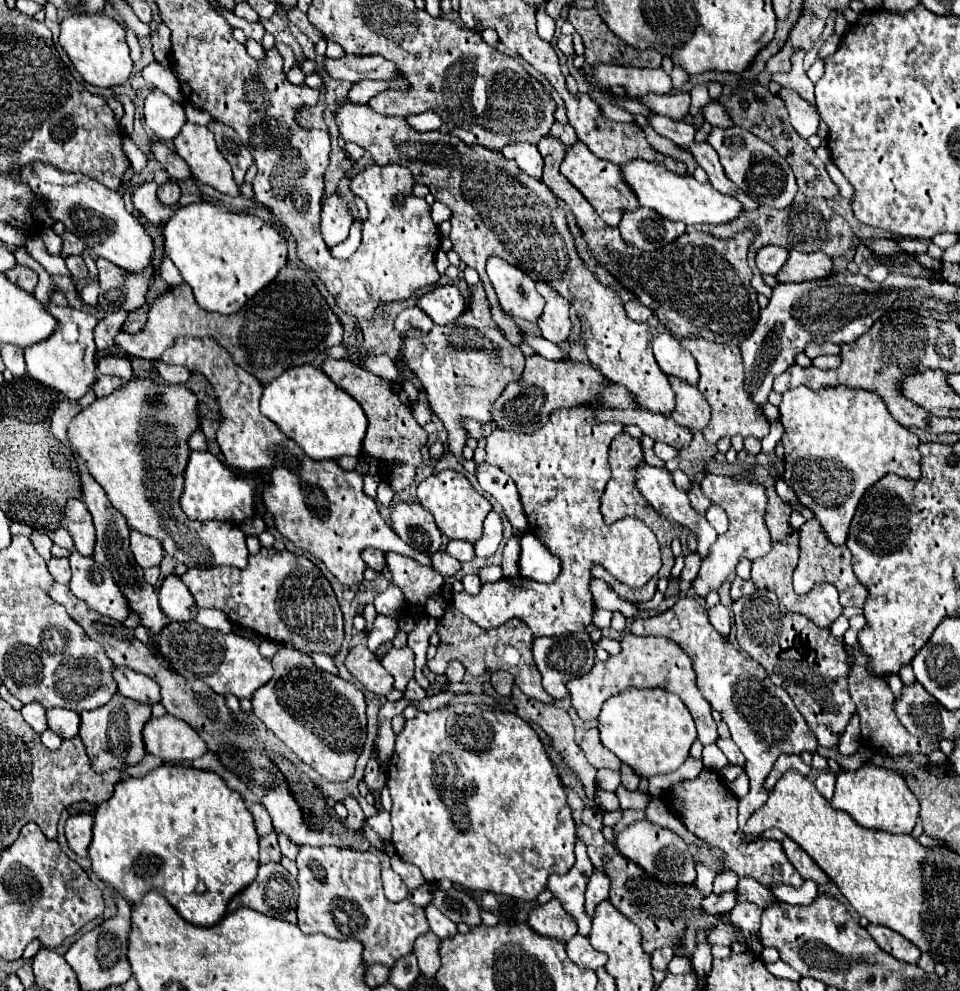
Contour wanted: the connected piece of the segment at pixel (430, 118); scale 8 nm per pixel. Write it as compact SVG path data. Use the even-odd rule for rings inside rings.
M432 111L420 113L420 115L408 115L406 121L410 121L412 129L418 129L418 131L436 131L442 125L442 119Z

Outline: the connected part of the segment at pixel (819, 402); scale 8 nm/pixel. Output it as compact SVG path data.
M836 385L834 389L794 389L782 395L780 421L784 425L782 443L786 447L784 457L784 479L794 489L798 501L808 507L820 521L832 545L844 545L848 539L848 527L854 509L864 495L864 491L874 485L882 475L896 473L906 479L920 477L922 455L918 451L918 437L902 427L886 409L884 401L870 391L850 389L846 385Z

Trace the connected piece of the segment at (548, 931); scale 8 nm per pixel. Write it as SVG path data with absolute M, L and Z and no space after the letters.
M550 899L548 903L530 911L528 925L542 937L554 937L562 943L568 943L576 933L574 919L562 909L558 899Z

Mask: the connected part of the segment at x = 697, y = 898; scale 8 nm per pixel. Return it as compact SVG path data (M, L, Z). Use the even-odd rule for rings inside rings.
M584 823L578 825L578 839L588 847L588 857L592 859L594 867L610 875L610 895L608 899L612 905L626 915L632 923L636 923L642 929L642 947L648 955L652 955L656 949L670 947L678 949L684 947L686 957L690 957L696 951L696 935L698 931L706 929L708 937L706 941L710 945L732 945L734 933L732 929L718 921L718 915L706 915L702 909L704 895L698 891L696 883L690 885L662 885L662 881L654 881L644 869L638 869L628 857L622 857L618 853L616 845L606 841L600 831L594 831L586 827Z

